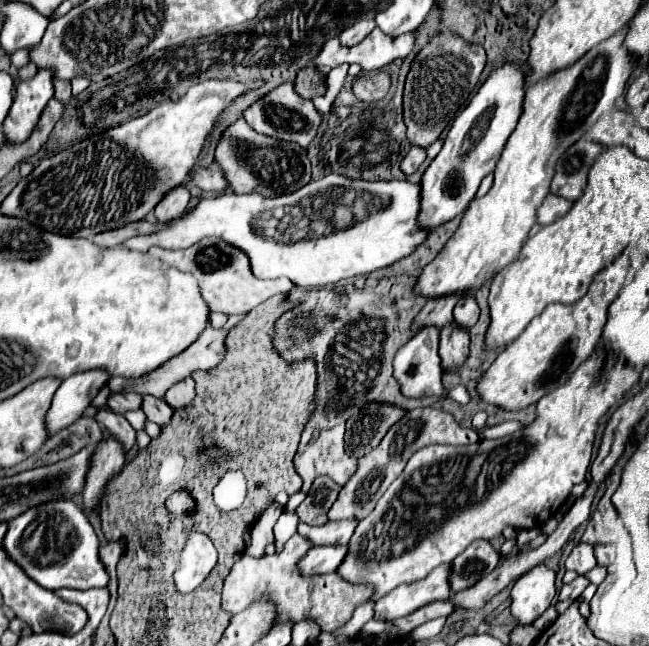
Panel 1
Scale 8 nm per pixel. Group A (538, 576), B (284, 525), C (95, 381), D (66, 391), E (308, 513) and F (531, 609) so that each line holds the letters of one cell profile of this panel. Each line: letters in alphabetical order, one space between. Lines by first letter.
A F
B
C D
E

